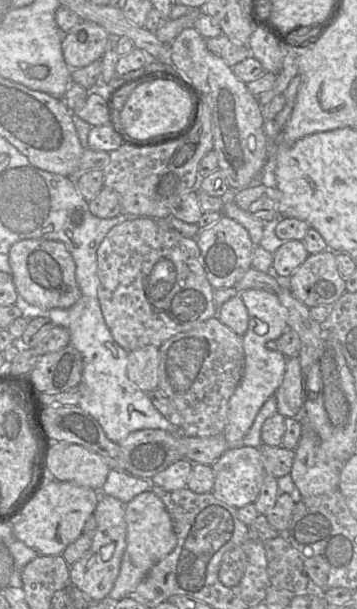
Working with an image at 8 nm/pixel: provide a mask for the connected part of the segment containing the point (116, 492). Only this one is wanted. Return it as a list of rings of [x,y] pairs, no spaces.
[[[110,469],[101,492],[127,504],[138,494],[149,491],[151,486],[154,486],[151,479],[144,479],[124,471]]]

